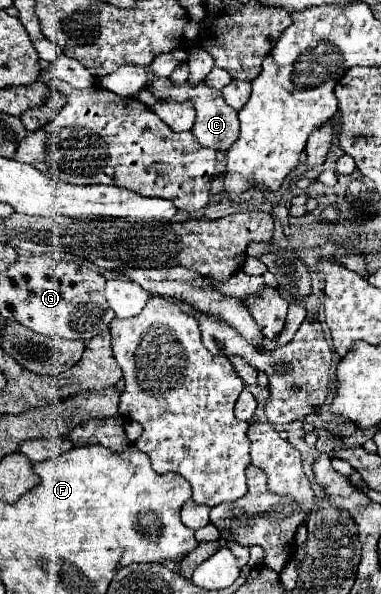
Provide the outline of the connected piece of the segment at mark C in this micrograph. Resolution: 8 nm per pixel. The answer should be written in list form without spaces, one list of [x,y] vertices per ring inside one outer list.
[[[148,77],[146,87],[154,93],[154,97],[158,97],[160,101],[168,101],[168,103],[192,103],[196,109],[196,121],[192,127],[194,137],[198,139],[198,143],[202,147],[210,147],[216,151],[226,151],[230,149],[230,145],[236,141],[238,137],[238,111],[232,109],[230,105],[226,105],[222,91],[208,87],[204,81],[200,81],[198,85],[190,85],[188,81],[184,83],[174,83],[170,81],[170,77]]]

